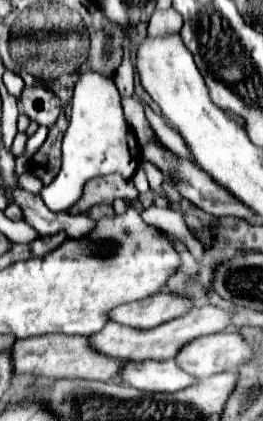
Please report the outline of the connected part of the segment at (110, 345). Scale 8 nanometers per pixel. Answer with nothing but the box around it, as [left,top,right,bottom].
[87,305,231,361]

